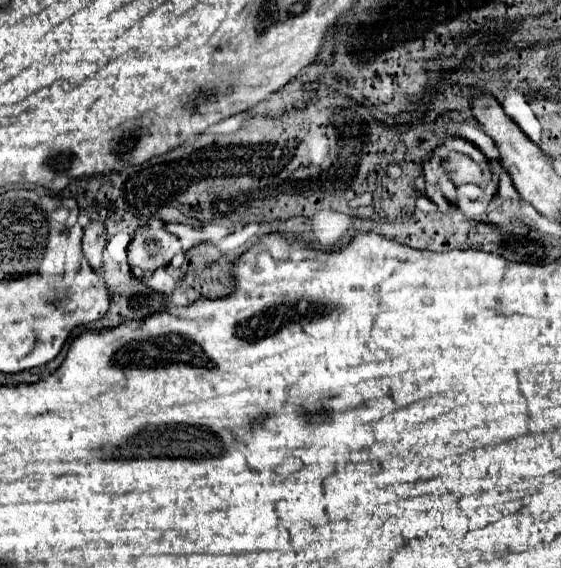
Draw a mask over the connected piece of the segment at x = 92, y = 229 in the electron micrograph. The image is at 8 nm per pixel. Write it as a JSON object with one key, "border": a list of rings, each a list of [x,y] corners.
{"border":[[[90,223],[84,229],[84,239],[82,239],[82,251],[84,257],[88,259],[90,267],[94,267],[94,271],[102,269],[102,251],[106,245],[106,227],[102,223]]]}

